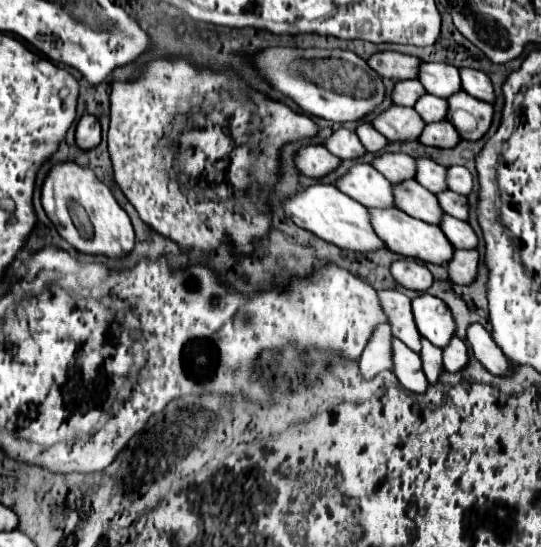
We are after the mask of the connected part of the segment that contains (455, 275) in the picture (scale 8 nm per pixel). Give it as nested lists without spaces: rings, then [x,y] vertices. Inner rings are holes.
[[[454,250],[452,264],[446,266],[450,272],[450,280],[462,286],[472,284],[478,276],[478,262],[480,254],[476,250]]]

